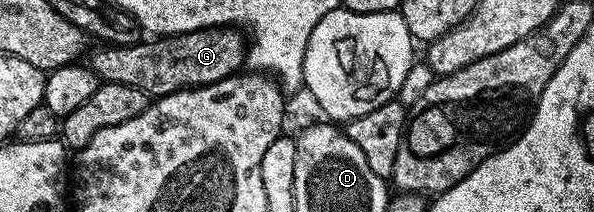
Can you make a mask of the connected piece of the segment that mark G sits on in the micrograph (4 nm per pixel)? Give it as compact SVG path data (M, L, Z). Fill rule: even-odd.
M213 26L207 30L193 30L187 34L172 34L158 36L153 40L143 40L135 46L111 46L99 45L99 50L88 58L88 65L102 82L112 84L128 84L132 88L140 88L151 99L163 98L169 94L175 94L181 90L193 90L195 86L207 86L216 84L220 80L229 78L241 71L248 49L248 38L241 29L233 26Z

